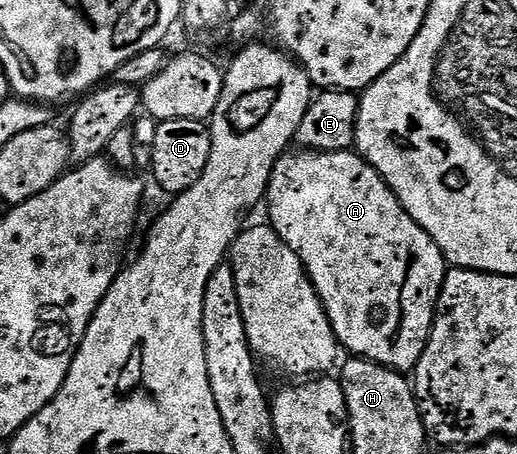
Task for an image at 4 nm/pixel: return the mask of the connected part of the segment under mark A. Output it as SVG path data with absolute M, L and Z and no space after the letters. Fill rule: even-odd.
M293 149L280 155L273 167L269 178L267 204L269 203L268 226L272 227L275 234L297 254L299 261L305 266L305 271L317 290L323 309L331 321L331 329L335 333L338 344L349 350L350 356L358 359L369 359L381 367L389 367L393 371L409 373L416 368L419 357L429 340L429 330L433 328L433 316L437 313L437 298L445 280L447 264L445 254L435 245L430 237L418 223L405 212L403 205L395 197L395 193L383 181L381 174L369 164L356 150L347 151L314 151L312 149Z

